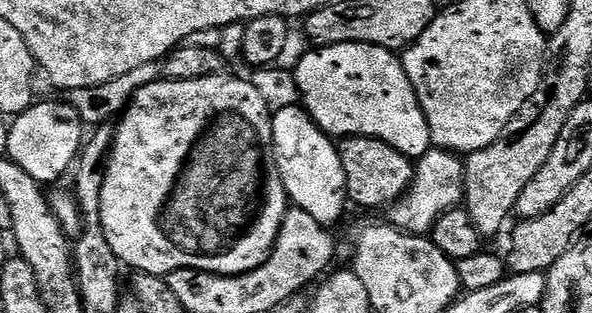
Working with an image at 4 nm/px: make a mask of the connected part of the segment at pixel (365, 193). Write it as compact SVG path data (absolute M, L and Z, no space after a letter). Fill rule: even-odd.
M351 135L343 138L337 148L344 165L346 193L351 204L388 209L410 188L415 164L392 145L379 139L369 139L366 135Z

